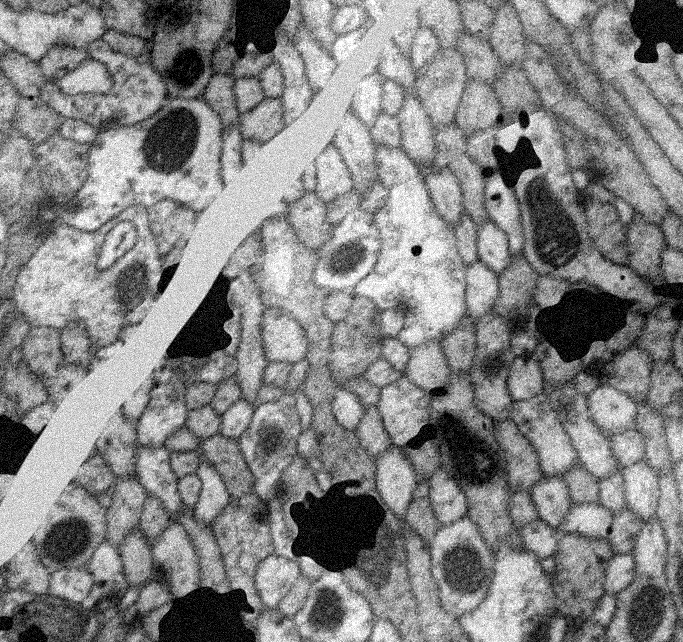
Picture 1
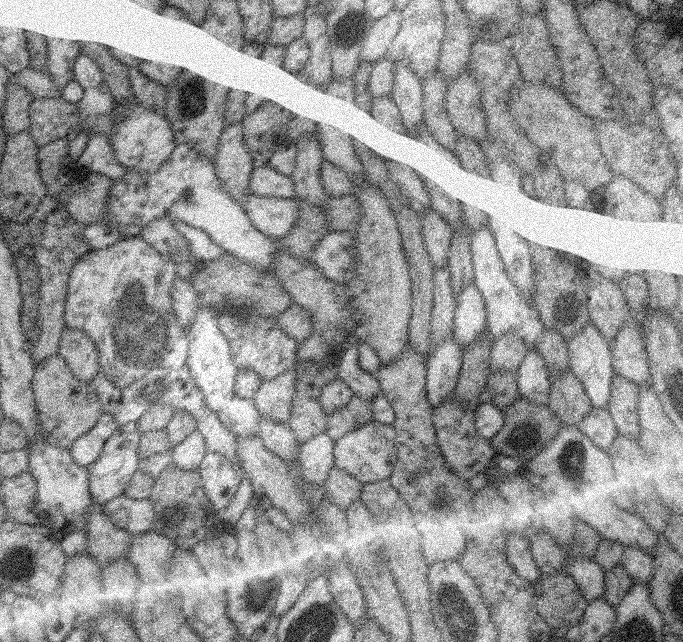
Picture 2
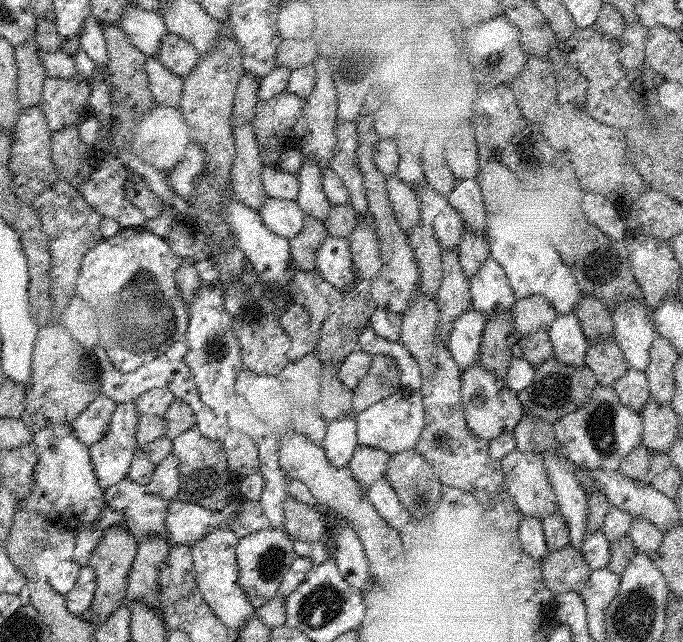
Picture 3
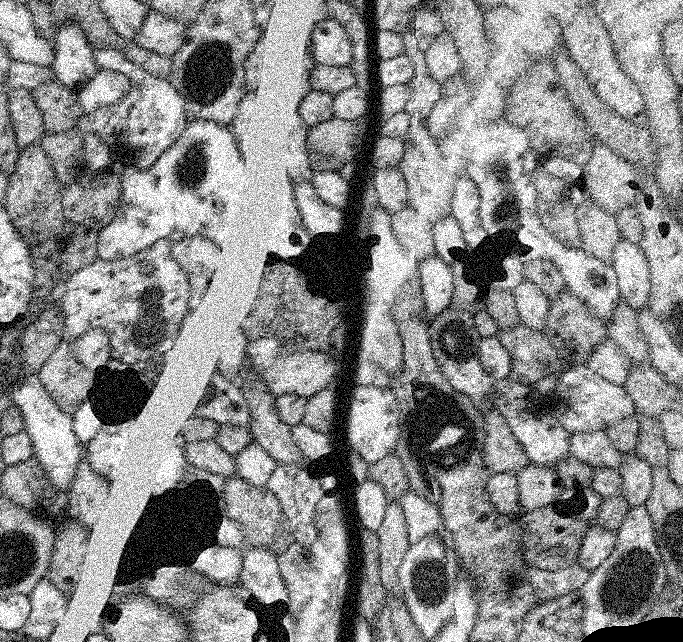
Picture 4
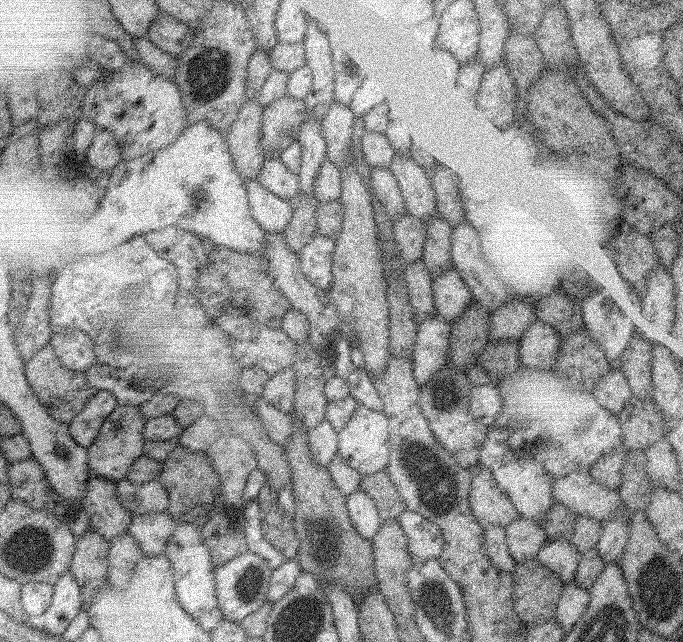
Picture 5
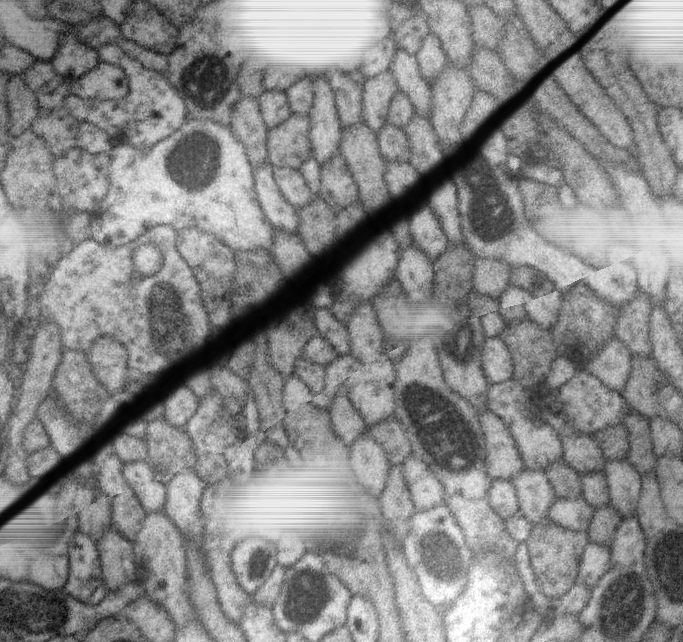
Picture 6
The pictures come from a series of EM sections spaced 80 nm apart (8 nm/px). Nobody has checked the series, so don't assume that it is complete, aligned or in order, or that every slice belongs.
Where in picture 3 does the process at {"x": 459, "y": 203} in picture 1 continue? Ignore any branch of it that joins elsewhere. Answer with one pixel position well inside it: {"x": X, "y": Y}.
{"x": 449, "y": 226}

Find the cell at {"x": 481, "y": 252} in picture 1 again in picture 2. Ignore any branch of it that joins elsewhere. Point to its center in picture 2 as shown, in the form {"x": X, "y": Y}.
{"x": 470, "y": 323}

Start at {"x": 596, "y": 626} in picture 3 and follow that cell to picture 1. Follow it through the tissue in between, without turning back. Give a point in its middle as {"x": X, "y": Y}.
{"x": 620, "y": 572}

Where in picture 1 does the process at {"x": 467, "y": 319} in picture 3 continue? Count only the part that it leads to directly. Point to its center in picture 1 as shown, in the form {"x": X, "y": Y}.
{"x": 483, "y": 287}

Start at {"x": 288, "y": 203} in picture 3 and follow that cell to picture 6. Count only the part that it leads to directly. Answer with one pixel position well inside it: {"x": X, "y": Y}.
{"x": 278, "y": 212}

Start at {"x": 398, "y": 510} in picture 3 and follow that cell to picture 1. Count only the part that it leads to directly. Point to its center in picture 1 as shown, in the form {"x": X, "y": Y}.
{"x": 396, "y": 479}

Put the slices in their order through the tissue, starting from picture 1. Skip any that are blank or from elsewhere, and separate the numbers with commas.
1, 6, 4, 5, 2, 3

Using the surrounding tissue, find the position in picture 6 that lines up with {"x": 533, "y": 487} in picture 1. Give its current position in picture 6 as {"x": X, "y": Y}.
{"x": 508, "y": 469}

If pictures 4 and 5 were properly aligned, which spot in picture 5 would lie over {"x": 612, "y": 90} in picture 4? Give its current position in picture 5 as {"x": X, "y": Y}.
{"x": 623, "y": 96}

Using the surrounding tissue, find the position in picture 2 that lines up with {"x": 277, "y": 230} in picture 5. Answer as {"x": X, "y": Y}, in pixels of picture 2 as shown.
{"x": 273, "y": 229}

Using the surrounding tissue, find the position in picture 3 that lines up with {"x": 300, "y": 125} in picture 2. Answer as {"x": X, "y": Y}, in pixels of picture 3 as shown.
{"x": 308, "y": 125}

